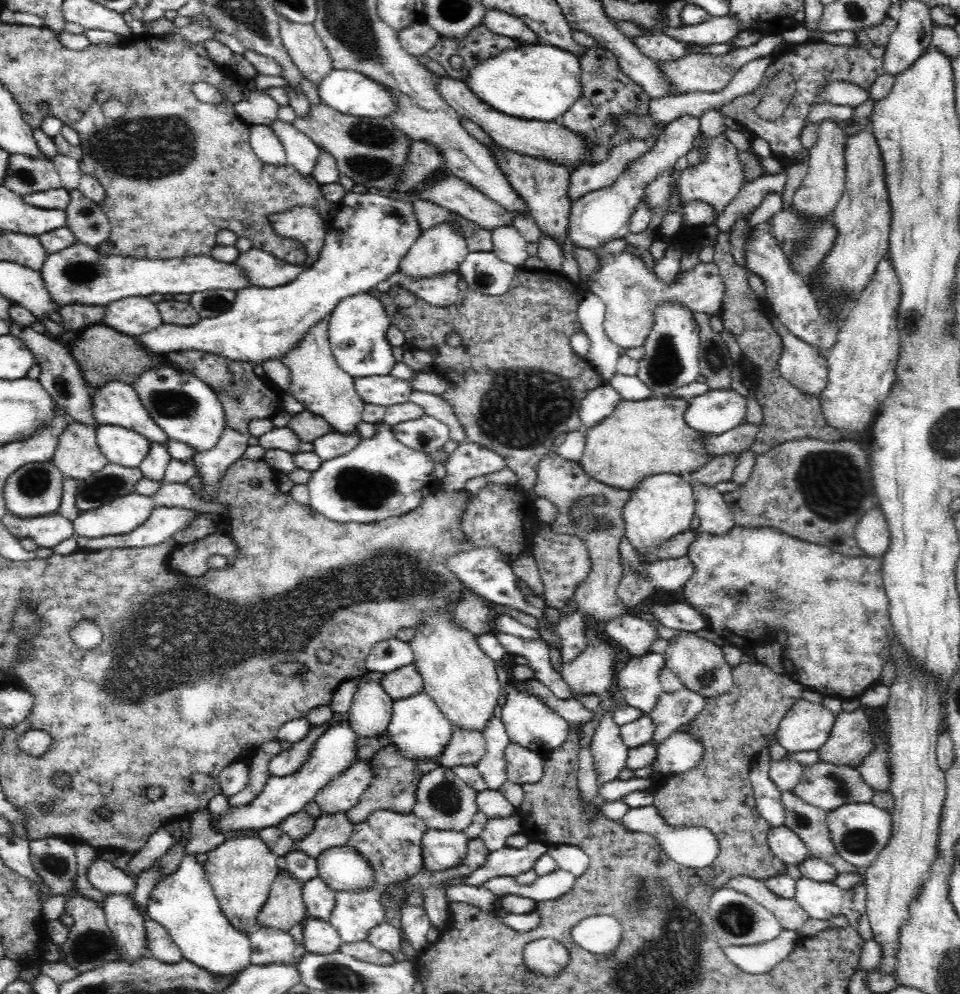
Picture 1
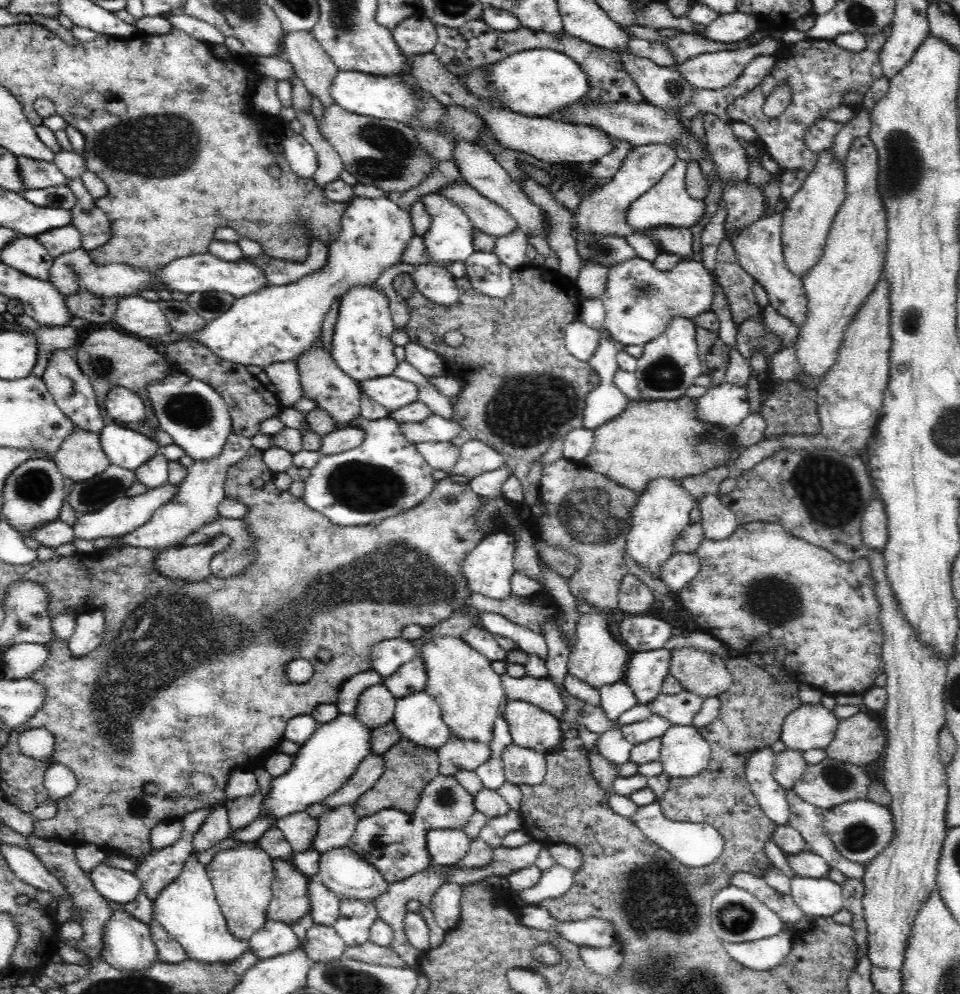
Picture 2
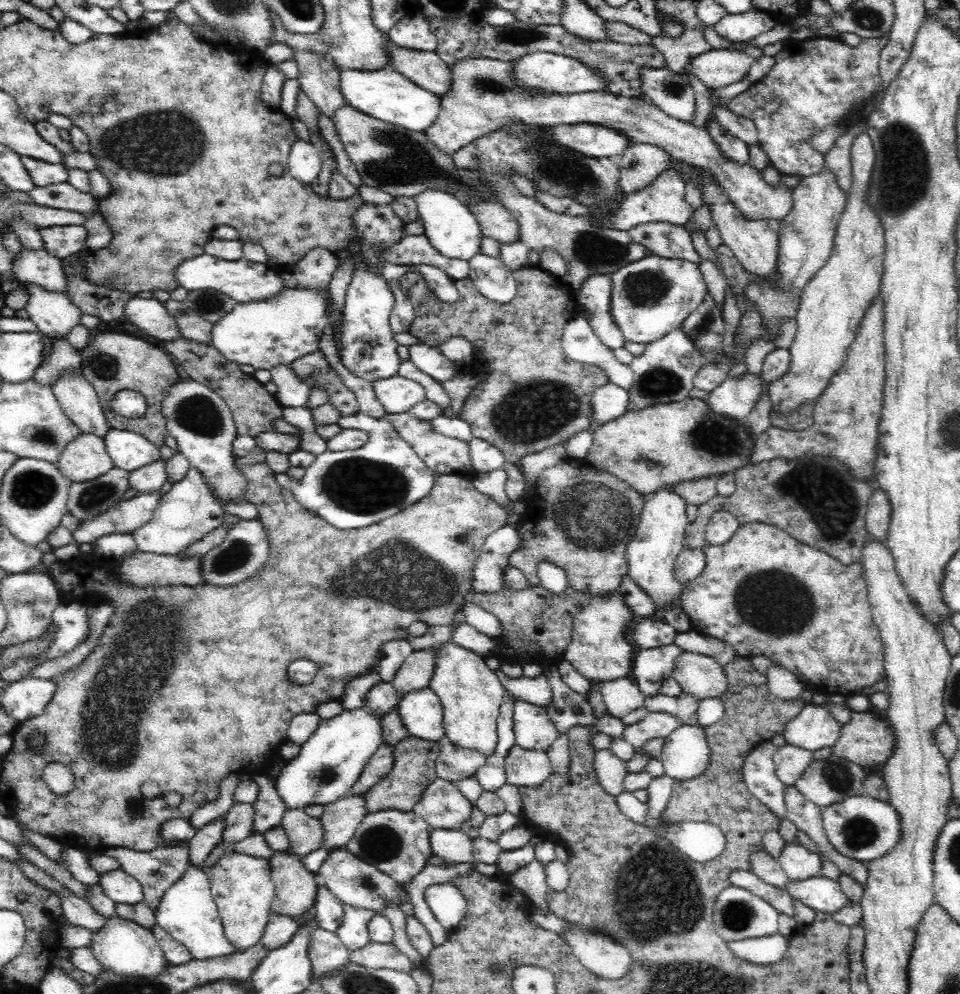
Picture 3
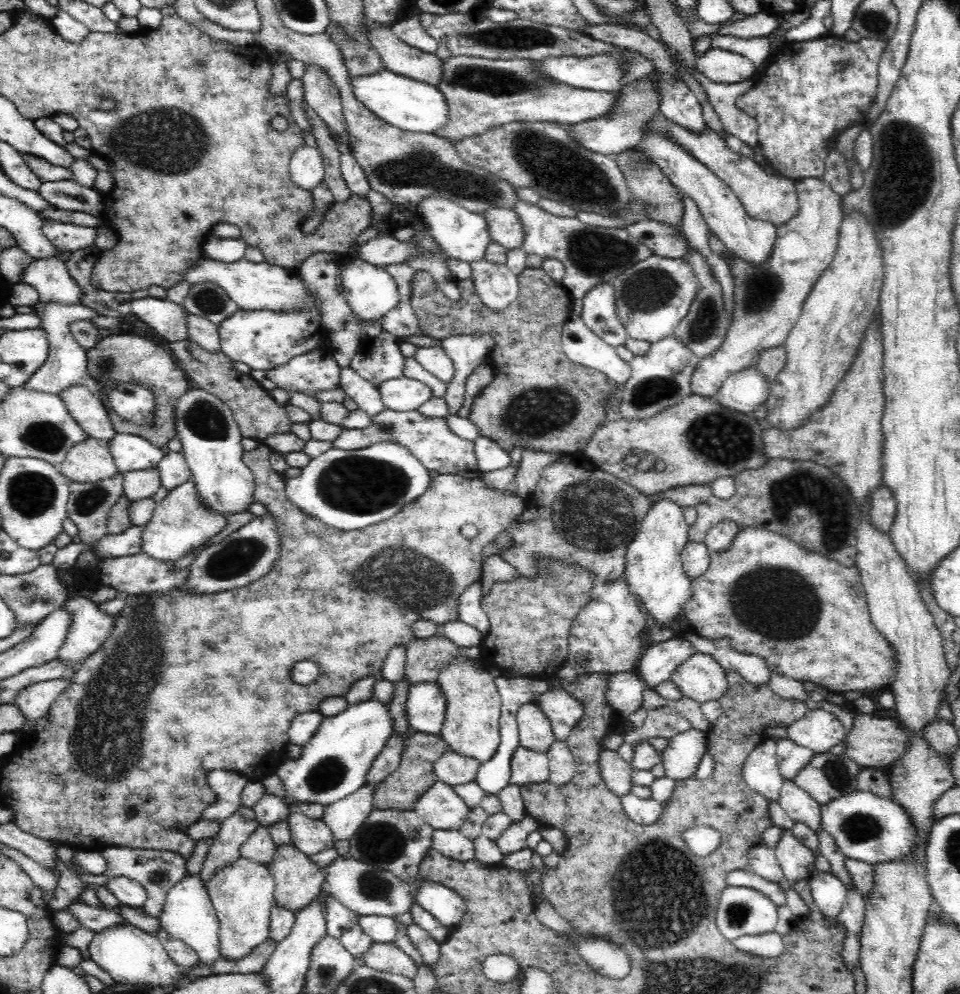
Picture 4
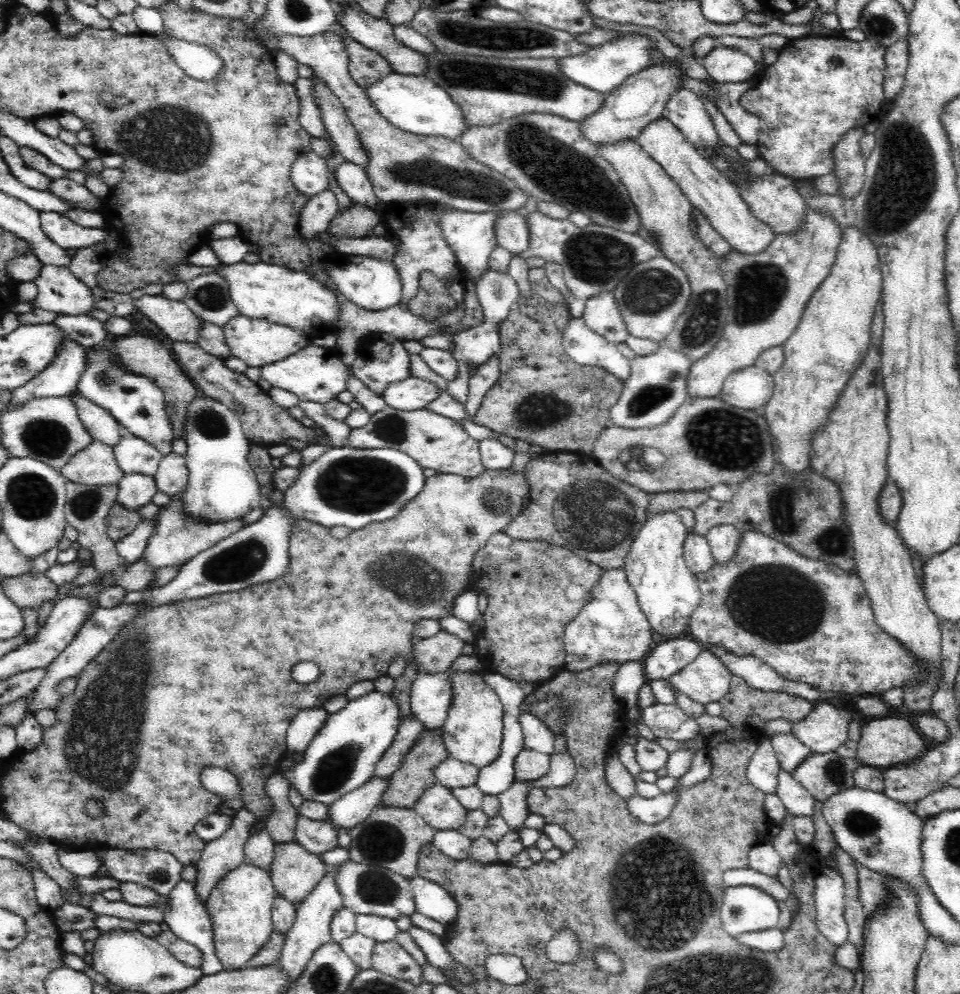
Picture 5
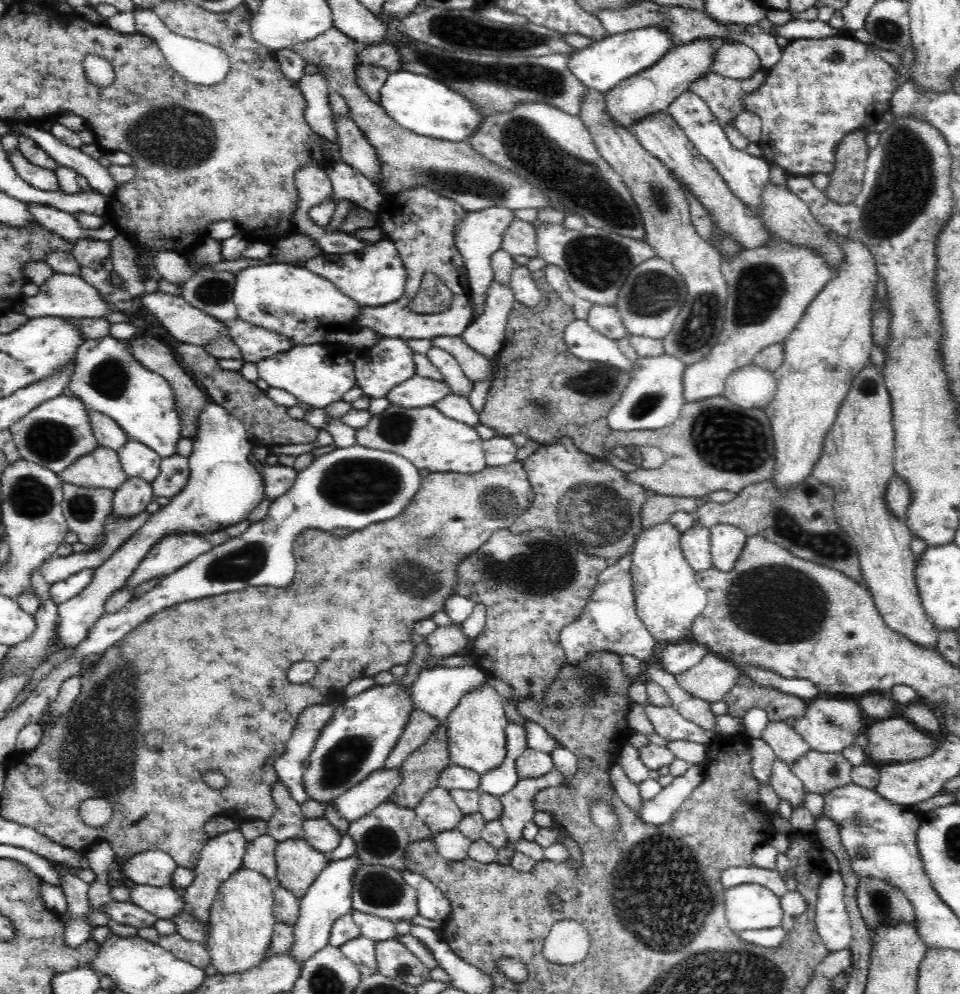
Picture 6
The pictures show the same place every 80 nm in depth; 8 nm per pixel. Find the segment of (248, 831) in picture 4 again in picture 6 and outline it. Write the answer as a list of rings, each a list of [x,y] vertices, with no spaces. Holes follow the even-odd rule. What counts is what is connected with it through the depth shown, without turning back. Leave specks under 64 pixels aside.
[[[236,828],[214,836],[201,850],[198,864],[193,868],[194,880],[183,890],[183,895],[190,913],[194,915],[194,919],[198,920],[198,923],[204,925],[206,931],[208,931],[211,904],[214,902],[222,883],[228,880],[231,874],[242,868],[247,843],[248,841],[244,839],[239,828]]]

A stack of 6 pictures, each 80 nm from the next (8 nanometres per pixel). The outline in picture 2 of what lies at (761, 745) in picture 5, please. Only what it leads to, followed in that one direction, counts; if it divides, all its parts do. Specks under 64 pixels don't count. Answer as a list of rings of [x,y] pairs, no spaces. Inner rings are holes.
[[[772,747],[759,748],[746,760],[745,775],[753,796],[764,814],[776,824],[789,824],[789,805],[786,789],[773,777],[774,751]]]

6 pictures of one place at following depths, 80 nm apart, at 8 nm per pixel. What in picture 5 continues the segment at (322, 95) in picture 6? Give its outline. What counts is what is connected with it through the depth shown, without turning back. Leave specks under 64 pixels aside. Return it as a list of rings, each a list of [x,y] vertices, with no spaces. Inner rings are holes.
[[[298,77],[294,85],[300,101],[300,124],[312,137],[324,139],[330,137],[327,134],[322,113],[319,111],[319,106],[315,103],[314,95],[312,95],[314,83],[311,82],[311,78]]]

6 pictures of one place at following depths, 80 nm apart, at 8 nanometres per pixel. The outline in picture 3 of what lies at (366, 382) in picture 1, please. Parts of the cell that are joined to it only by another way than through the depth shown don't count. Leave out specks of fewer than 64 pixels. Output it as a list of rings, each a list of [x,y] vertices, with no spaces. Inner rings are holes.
[[[396,375],[372,383],[386,414],[400,414],[427,399],[426,389],[418,382]],[[358,411],[339,420],[343,429],[366,431],[369,439],[360,448],[333,452],[327,450],[305,468],[302,478],[276,475],[278,484],[288,490],[308,512],[342,530],[366,528],[376,524],[430,494],[434,471],[402,440],[393,424],[385,418],[374,418]]]

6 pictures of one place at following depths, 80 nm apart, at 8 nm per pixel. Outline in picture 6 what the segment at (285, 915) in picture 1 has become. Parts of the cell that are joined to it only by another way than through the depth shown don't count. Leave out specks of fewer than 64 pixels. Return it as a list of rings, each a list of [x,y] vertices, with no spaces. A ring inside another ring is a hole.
[[[301,836],[279,842],[275,859],[279,884],[300,899],[329,863],[326,855],[312,848]]]

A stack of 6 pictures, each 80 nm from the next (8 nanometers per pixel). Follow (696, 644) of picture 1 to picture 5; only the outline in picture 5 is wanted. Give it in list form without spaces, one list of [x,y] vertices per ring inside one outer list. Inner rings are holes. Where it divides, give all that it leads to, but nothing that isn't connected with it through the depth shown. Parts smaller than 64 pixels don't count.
[[[704,648],[696,660],[669,678],[672,688],[706,706],[726,696],[730,691],[731,676],[720,658]]]

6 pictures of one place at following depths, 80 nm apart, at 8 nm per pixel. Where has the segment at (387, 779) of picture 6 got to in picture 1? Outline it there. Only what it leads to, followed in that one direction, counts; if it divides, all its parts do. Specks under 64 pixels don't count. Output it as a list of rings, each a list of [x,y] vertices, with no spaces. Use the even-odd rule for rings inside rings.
[[[347,812],[321,813],[315,818],[312,831],[301,841],[292,844],[293,850],[317,859],[318,855],[329,848],[346,845],[353,828],[354,824],[349,821]]]

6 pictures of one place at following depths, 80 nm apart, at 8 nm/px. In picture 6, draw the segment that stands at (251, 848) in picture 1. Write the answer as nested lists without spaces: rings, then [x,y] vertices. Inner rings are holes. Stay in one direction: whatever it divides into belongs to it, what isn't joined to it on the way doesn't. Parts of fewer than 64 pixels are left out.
[[[244,866],[222,883],[211,904],[210,920],[206,932],[206,946],[212,965],[220,975],[246,972],[268,958],[267,950],[272,944],[275,931],[273,913],[273,885],[262,873]]]

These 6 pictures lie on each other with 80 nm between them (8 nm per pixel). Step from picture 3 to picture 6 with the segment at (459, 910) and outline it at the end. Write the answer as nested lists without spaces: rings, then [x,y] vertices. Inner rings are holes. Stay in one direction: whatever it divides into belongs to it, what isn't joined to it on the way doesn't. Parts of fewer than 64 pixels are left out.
[[[400,868],[404,882],[417,893],[418,914],[430,921],[444,921],[450,912],[450,902],[443,894],[421,874]]]

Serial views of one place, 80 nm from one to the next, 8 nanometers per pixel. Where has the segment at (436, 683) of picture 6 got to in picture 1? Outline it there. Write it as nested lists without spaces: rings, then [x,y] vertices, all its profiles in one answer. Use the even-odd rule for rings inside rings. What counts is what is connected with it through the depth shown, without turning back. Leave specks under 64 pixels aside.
[[[425,692],[394,701],[388,726],[388,743],[406,759],[438,759],[453,734],[453,725],[436,702]]]

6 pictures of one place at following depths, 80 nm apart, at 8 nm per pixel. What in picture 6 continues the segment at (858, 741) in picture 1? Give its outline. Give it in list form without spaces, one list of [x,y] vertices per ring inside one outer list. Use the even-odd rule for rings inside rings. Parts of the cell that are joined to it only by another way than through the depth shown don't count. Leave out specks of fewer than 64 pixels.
[[[892,718],[886,720],[886,722],[878,722],[874,726],[870,726],[868,730],[868,748],[866,748],[866,756],[874,762],[890,762],[890,760],[896,760],[896,762],[904,763],[910,761],[917,761],[932,753],[935,753],[939,749],[940,742],[929,738],[922,732],[919,732],[916,728],[912,728],[906,719]]]

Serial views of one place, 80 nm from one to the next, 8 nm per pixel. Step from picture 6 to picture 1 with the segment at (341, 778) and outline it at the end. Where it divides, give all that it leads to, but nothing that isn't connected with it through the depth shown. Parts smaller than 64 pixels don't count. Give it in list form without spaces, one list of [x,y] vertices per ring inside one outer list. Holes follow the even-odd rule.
[[[344,718],[342,721],[334,722],[322,735],[312,744],[306,760],[302,766],[290,774],[290,776],[272,776],[267,780],[262,793],[246,806],[230,806],[223,817],[215,821],[215,830],[228,832],[228,830],[248,831],[262,830],[269,826],[277,826],[287,816],[292,816],[302,811],[310,802],[316,800],[316,794],[324,790],[328,783],[341,775],[352,763],[356,762],[357,744],[360,737],[352,731],[350,721]]]

